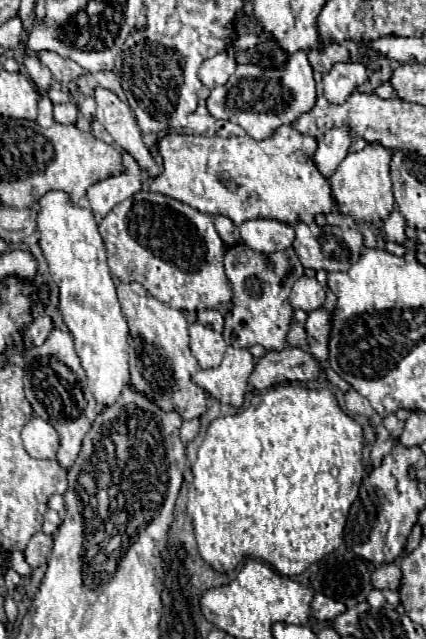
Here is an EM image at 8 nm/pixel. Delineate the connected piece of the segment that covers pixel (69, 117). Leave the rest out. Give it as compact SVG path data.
M75 103L55 105L53 113L55 113L55 121L61 125L75 125L75 121L77 121L77 105Z

